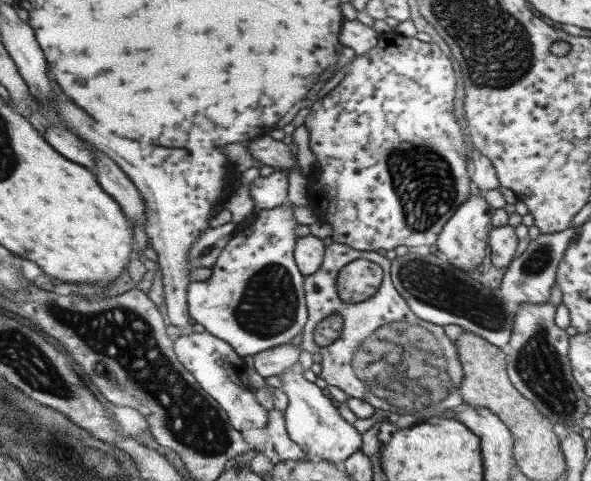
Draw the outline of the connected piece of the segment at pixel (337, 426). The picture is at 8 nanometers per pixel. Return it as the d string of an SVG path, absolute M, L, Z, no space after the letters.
M297 366L285 368L279 377L283 380L281 388L289 397L289 406L283 411L285 428L291 440L306 454L337 463L360 451L362 434L341 417L338 408L333 406L332 398L327 398L317 384L307 381Z

